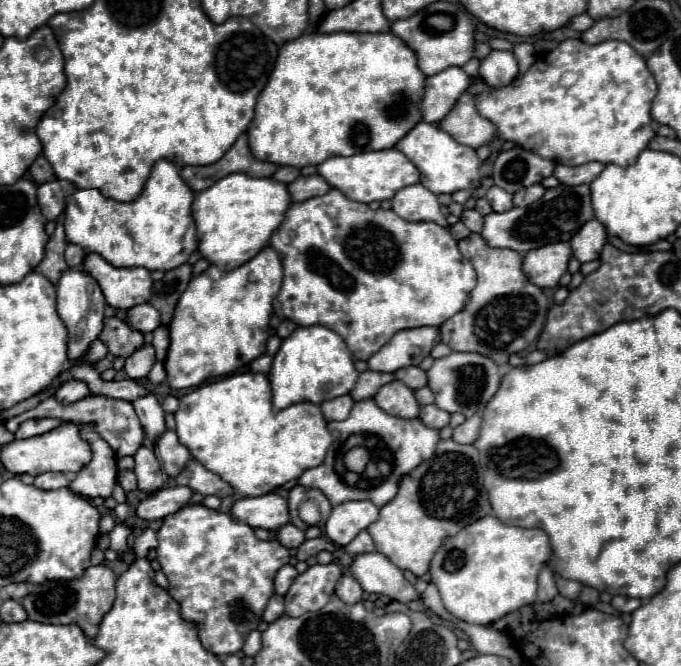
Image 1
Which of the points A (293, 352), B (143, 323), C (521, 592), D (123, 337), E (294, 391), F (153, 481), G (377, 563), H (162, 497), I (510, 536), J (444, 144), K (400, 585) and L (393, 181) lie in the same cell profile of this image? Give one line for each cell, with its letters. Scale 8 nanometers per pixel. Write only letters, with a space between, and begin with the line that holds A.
A E
B
C I
D
F
G K
H
J
L

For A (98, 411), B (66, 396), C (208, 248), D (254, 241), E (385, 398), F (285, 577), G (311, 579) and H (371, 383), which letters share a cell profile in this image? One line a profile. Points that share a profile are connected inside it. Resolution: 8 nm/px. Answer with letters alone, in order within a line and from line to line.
A
B
C D
E
F
G
H

